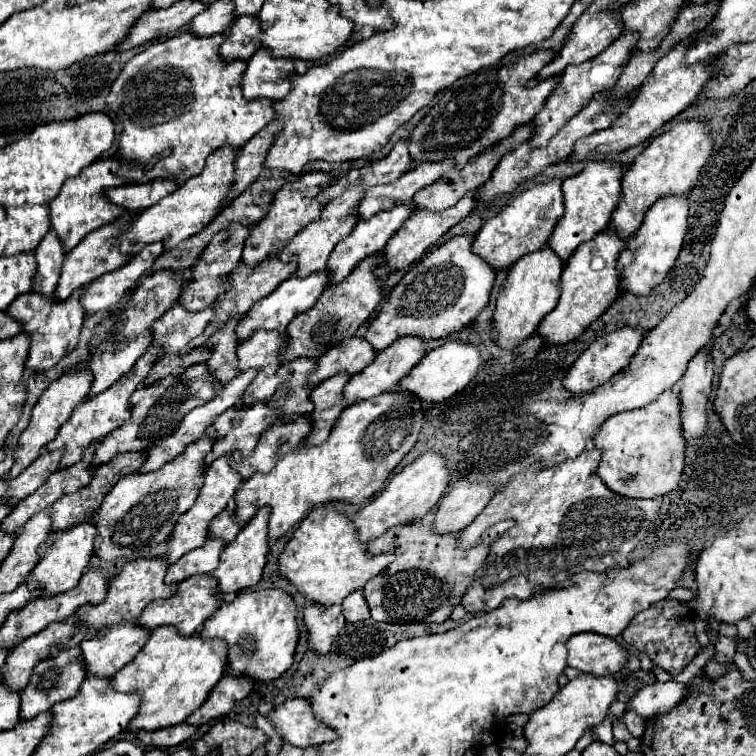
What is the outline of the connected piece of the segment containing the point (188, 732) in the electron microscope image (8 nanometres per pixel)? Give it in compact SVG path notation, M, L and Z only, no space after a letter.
M175 724L175 726L167 726L167 728L159 728L159 730L153 730L153 732L147 732L147 730L141 730L137 732L139 740L147 746L155 746L155 748L171 748L171 746L177 746L181 742L185 742L187 738L191 738L195 732L199 730L197 724Z

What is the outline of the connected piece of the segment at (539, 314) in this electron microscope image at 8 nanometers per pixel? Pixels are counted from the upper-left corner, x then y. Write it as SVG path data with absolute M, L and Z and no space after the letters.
M549 246L525 254L521 260L515 262L497 296L497 308L493 314L493 338L499 342L501 348L511 350L519 342L523 342L529 334L537 330L539 322L555 308L559 298L559 278L563 266L563 260Z

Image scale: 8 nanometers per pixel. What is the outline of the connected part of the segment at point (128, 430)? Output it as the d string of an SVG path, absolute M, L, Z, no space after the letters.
M205 362L185 368L185 372L179 376L165 376L165 378L157 380L155 384L139 386L131 396L131 404L133 404L131 418L123 426L115 428L111 434L107 434L103 438L103 442L99 444L99 448L93 456L93 464L95 466L105 464L107 460L111 460L113 456L117 456L121 452L137 452L137 450L147 450L147 448L155 446L159 440L163 440L175 432L175 428L179 426L179 422L183 420L183 416L189 410L213 400L221 390L223 390L223 382L213 378L213 374Z

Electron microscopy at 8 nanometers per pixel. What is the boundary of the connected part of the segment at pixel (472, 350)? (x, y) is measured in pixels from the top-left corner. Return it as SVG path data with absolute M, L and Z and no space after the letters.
M445 340L441 346L427 352L425 358L399 382L397 388L407 388L409 392L415 392L415 396L419 396L423 402L443 402L445 398L461 392L481 368L483 358L479 346L467 340Z

